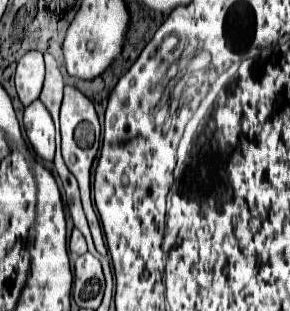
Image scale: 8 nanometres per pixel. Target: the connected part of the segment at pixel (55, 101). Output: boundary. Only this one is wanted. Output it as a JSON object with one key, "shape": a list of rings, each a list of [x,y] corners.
{"shape":[[[45,53],[45,65],[47,65],[45,85],[43,85],[39,99],[45,103],[45,107],[53,115],[53,119],[59,119],[59,107],[61,107],[61,99],[63,99],[63,77],[61,77],[59,65],[51,53]]]}

